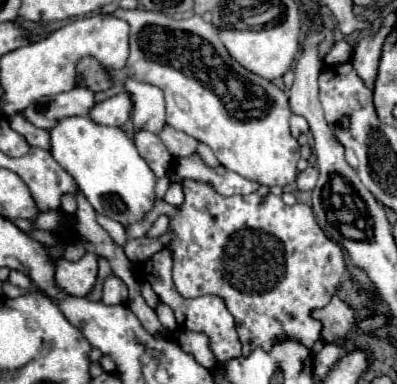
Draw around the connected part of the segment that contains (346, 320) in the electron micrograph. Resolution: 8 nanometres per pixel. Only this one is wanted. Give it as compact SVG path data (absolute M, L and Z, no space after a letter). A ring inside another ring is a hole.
M338 296L322 310L316 310L314 318L322 322L322 342L342 342L354 330L354 312Z

